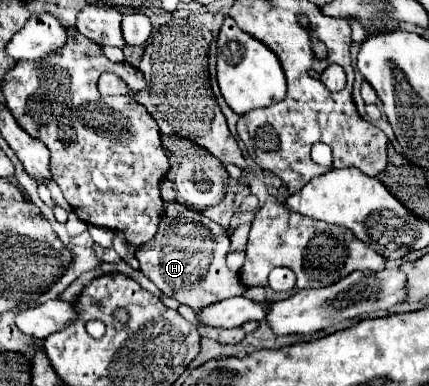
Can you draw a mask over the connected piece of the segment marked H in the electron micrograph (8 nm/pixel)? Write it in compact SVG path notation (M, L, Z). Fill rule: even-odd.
M165 214L159 232L147 244L141 244L135 250L135 258L141 264L141 272L165 294L181 304L191 306L195 312L207 308L209 304L221 302L231 296L245 294L245 284L241 284L239 274L229 270L225 258L229 254L229 240L227 238L213 238L211 230L203 224L185 224L185 222L171 222Z

